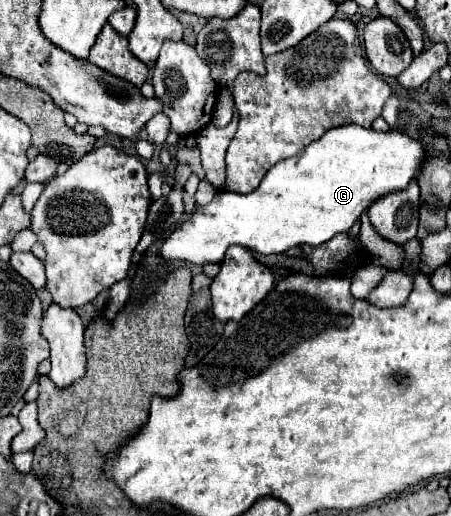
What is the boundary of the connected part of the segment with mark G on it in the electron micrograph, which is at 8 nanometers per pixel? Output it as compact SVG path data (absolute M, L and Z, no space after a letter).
M356 124L336 126L334 130L328 130L320 140L306 146L306 150L298 152L294 158L286 158L284 162L278 162L274 168L270 168L254 192L238 194L222 190L216 192L208 204L196 204L192 214L188 214L162 242L158 254L162 260L186 260L196 266L204 266L210 262L220 264L226 248L232 244L256 250L258 254L284 254L288 248L300 244L318 246L322 242L328 242L334 234L348 232L360 218L360 214L382 194L406 188L412 178L418 178L422 162L422 142L408 138L398 130L376 132L372 128L362 128Z

